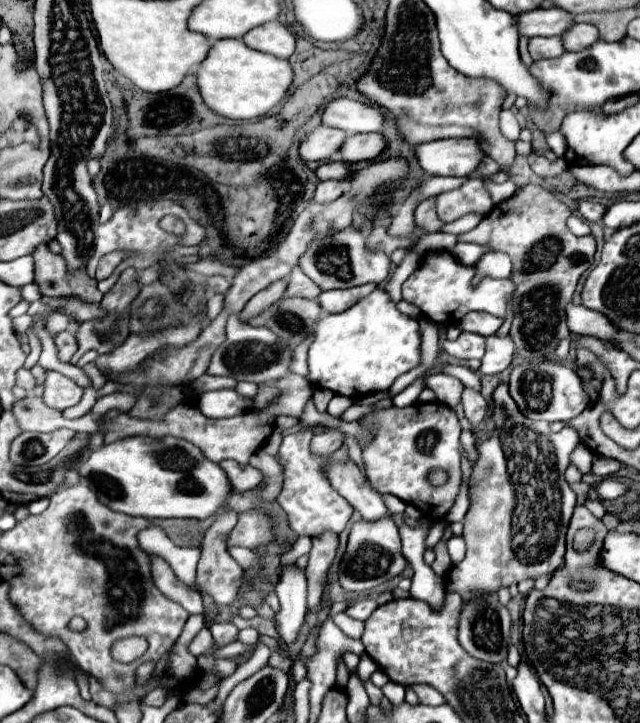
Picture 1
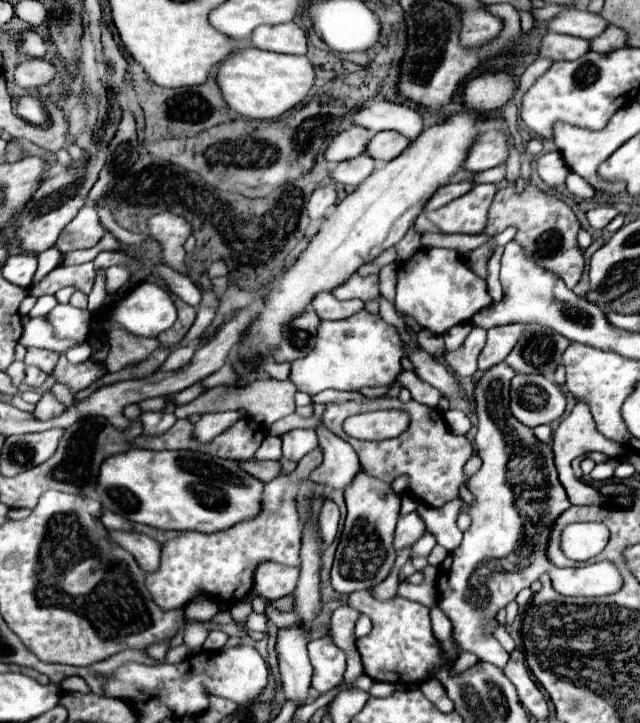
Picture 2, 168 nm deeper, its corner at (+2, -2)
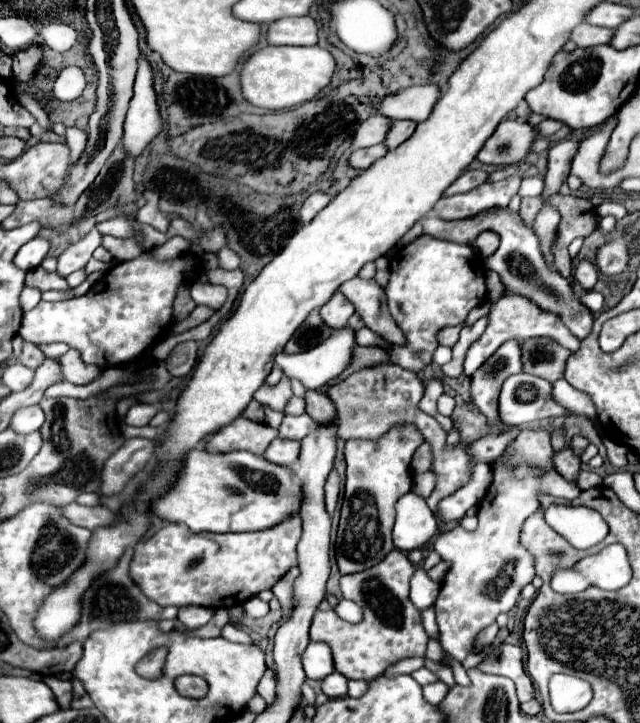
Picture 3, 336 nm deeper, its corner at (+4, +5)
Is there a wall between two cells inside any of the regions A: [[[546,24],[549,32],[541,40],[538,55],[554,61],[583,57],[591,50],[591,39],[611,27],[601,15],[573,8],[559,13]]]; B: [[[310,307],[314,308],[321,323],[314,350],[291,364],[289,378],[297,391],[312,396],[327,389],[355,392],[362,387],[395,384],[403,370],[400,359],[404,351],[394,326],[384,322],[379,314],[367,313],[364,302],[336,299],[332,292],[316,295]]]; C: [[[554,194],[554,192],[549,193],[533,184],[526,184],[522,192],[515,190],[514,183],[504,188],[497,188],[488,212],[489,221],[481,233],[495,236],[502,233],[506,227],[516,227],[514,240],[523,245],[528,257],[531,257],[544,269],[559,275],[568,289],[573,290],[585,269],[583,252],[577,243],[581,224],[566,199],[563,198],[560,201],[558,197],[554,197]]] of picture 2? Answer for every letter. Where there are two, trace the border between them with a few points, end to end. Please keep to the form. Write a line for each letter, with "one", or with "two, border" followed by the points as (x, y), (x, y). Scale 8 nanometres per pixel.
A: two, border (549, 32), (556, 31), (572, 34), (590, 40)
B: two, border (363, 310), (342, 319), (321, 321)
C: one

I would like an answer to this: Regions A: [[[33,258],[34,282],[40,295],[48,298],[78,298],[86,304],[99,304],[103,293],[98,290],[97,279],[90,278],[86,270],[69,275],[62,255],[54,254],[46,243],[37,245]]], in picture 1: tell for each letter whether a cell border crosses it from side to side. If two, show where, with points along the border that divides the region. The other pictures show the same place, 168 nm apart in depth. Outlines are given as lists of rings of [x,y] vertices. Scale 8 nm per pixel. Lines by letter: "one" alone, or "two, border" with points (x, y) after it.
A: one

